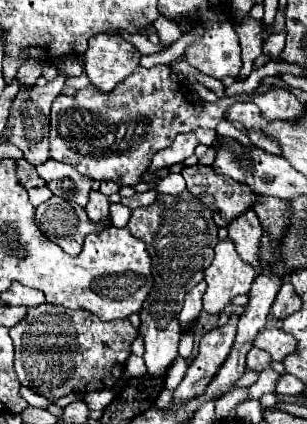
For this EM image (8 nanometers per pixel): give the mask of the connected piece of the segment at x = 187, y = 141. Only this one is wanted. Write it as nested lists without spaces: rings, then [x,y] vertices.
[[[193,133],[177,135],[175,141],[173,141],[169,147],[165,147],[165,149],[161,149],[161,151],[157,151],[157,153],[153,155],[151,167],[149,167],[147,171],[149,171],[149,173],[155,173],[155,171],[159,171],[159,169],[167,169],[167,167],[171,167],[171,165],[175,165],[175,163],[185,161],[187,157],[193,155],[193,149],[195,149],[197,143],[199,143],[199,141],[195,139]]]

